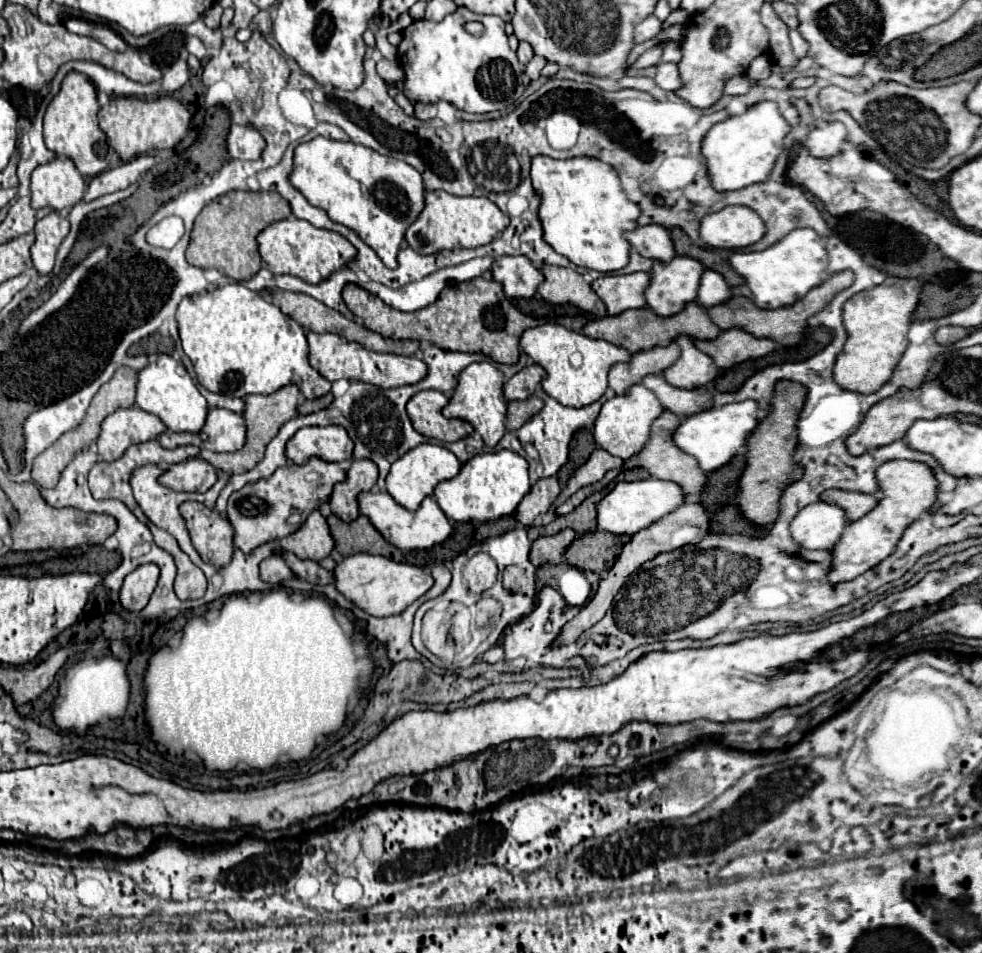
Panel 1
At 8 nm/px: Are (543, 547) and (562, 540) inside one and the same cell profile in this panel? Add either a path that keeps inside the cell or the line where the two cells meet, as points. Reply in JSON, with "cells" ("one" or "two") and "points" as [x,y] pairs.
{"cells":"one","points":[[552,548]]}

